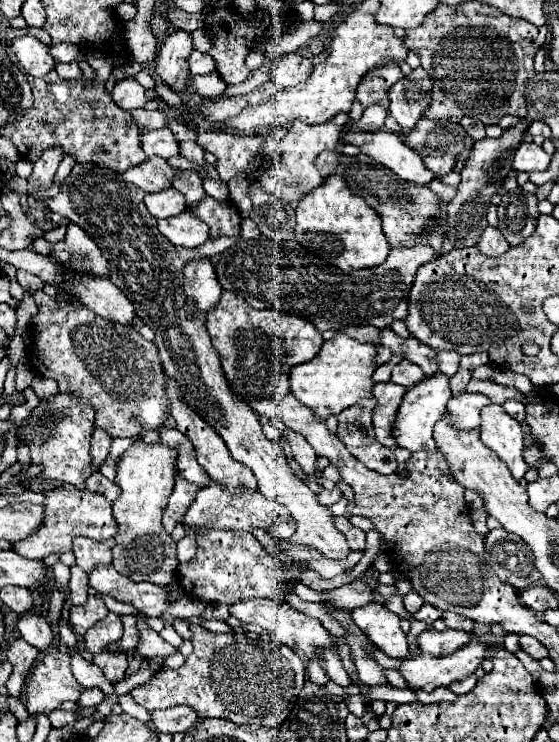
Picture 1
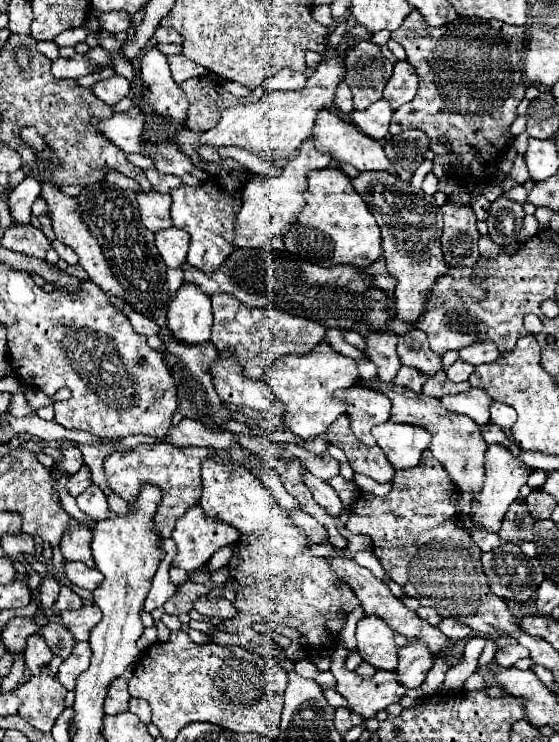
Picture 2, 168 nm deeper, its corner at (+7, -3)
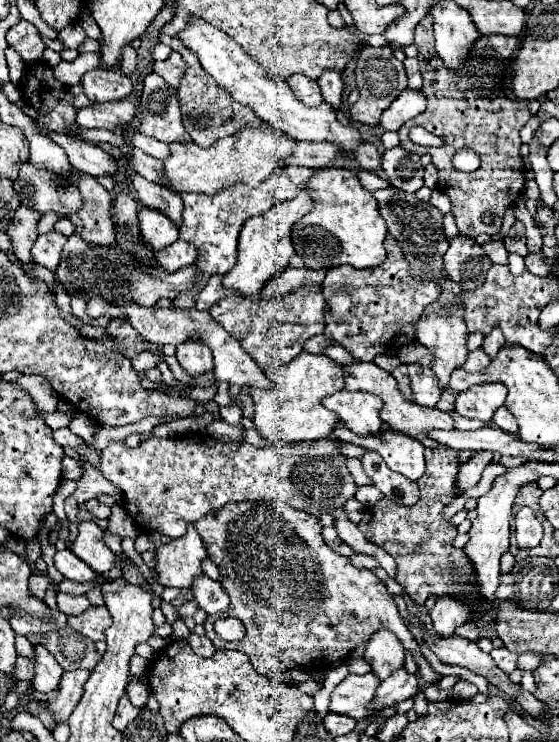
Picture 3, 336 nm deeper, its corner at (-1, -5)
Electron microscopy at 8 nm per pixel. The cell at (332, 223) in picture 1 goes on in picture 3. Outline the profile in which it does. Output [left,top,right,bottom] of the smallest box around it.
[292,168,386,270]

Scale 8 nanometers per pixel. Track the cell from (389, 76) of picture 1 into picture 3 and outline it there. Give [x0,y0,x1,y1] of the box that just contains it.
[348,46,408,126]

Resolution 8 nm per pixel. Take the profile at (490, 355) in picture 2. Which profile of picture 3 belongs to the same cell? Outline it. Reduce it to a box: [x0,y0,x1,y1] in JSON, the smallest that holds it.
[484,328,504,358]

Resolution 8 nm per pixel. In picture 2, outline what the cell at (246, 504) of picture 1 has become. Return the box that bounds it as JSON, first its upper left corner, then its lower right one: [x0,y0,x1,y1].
[172,506,240,572]

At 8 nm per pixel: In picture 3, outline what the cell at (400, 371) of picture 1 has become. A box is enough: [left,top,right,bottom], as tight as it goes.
[408,364,440,406]

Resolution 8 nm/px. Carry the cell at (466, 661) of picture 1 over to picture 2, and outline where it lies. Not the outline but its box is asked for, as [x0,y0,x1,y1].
[330,646,406,718]

